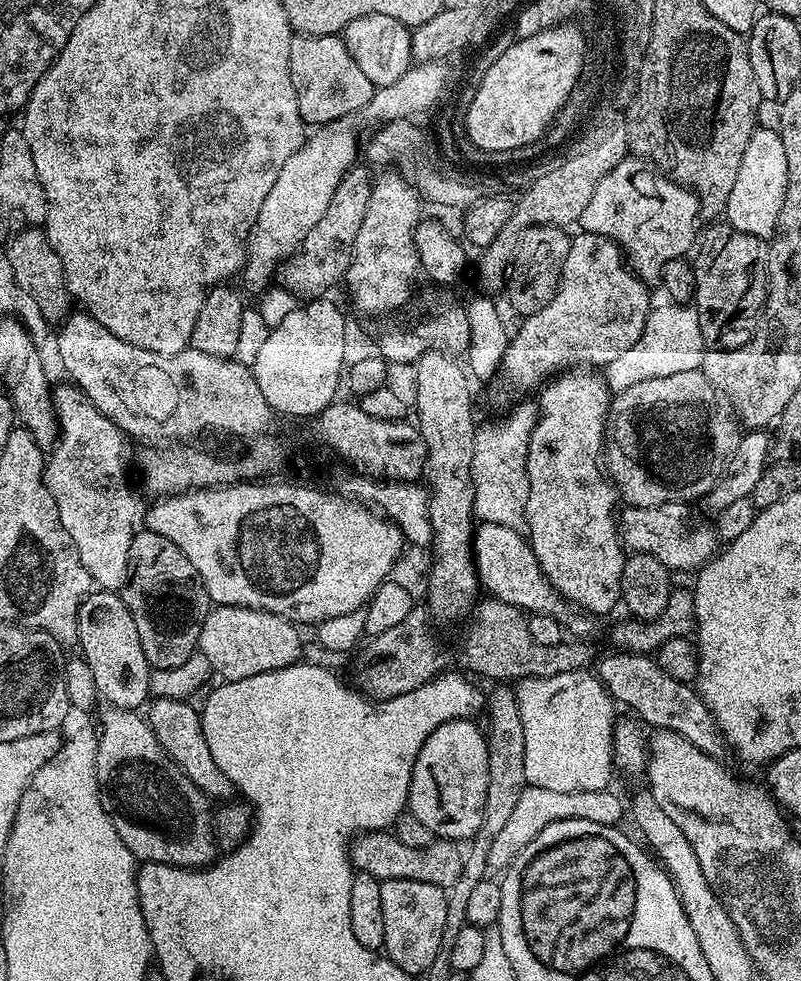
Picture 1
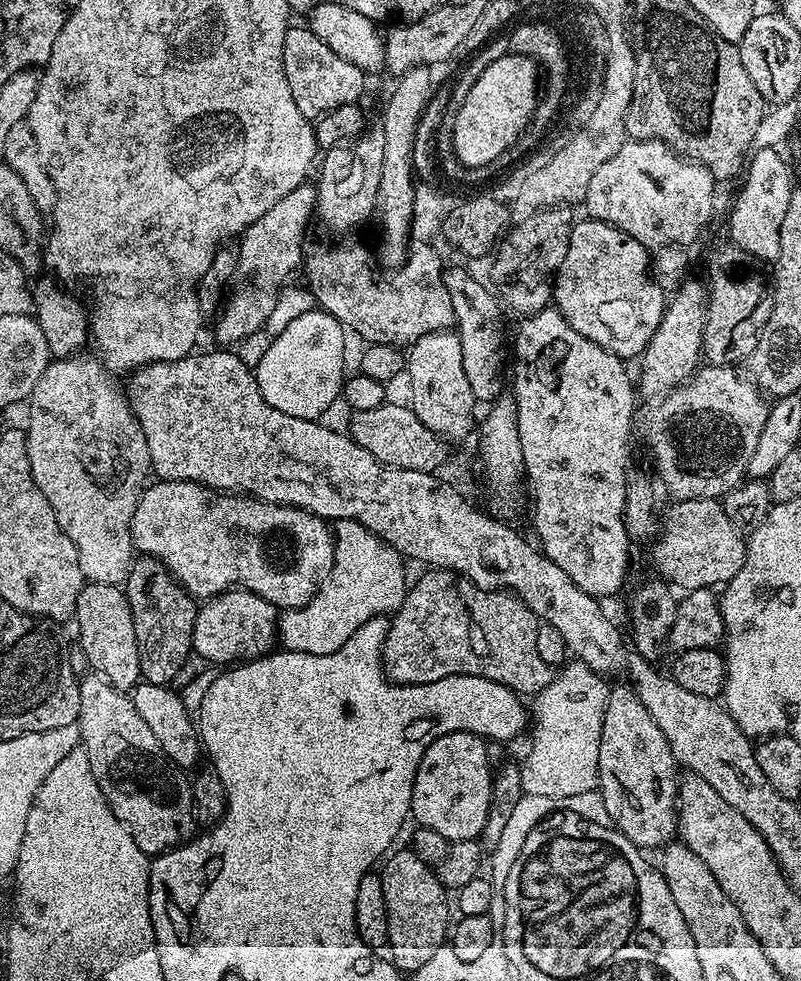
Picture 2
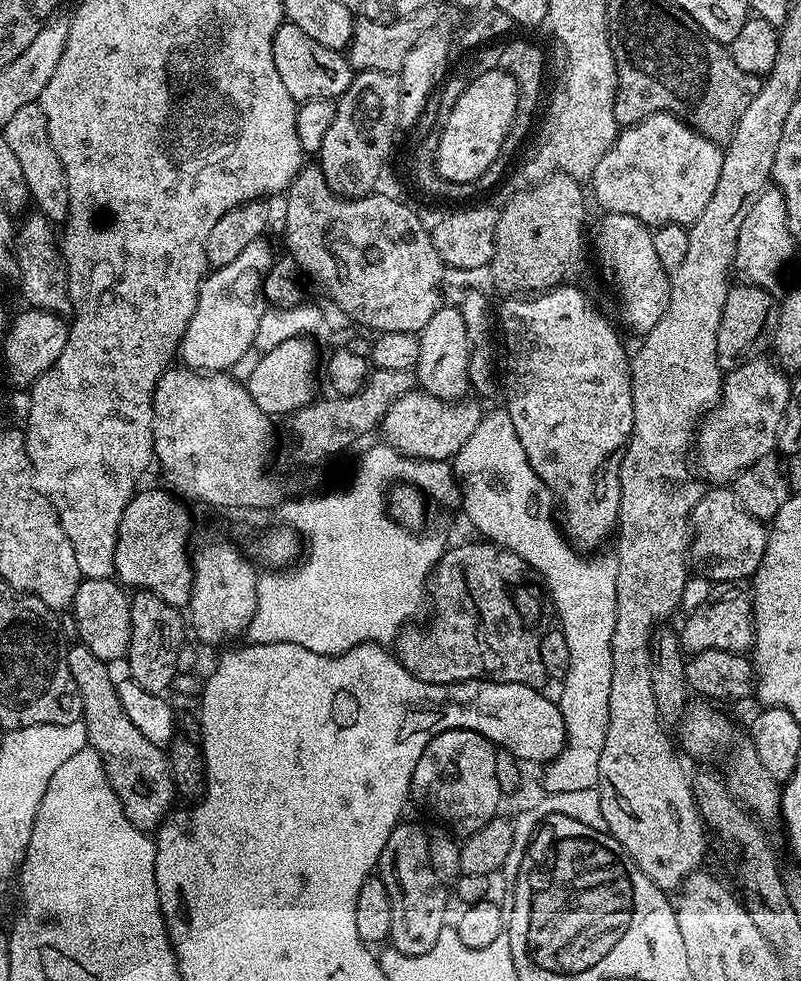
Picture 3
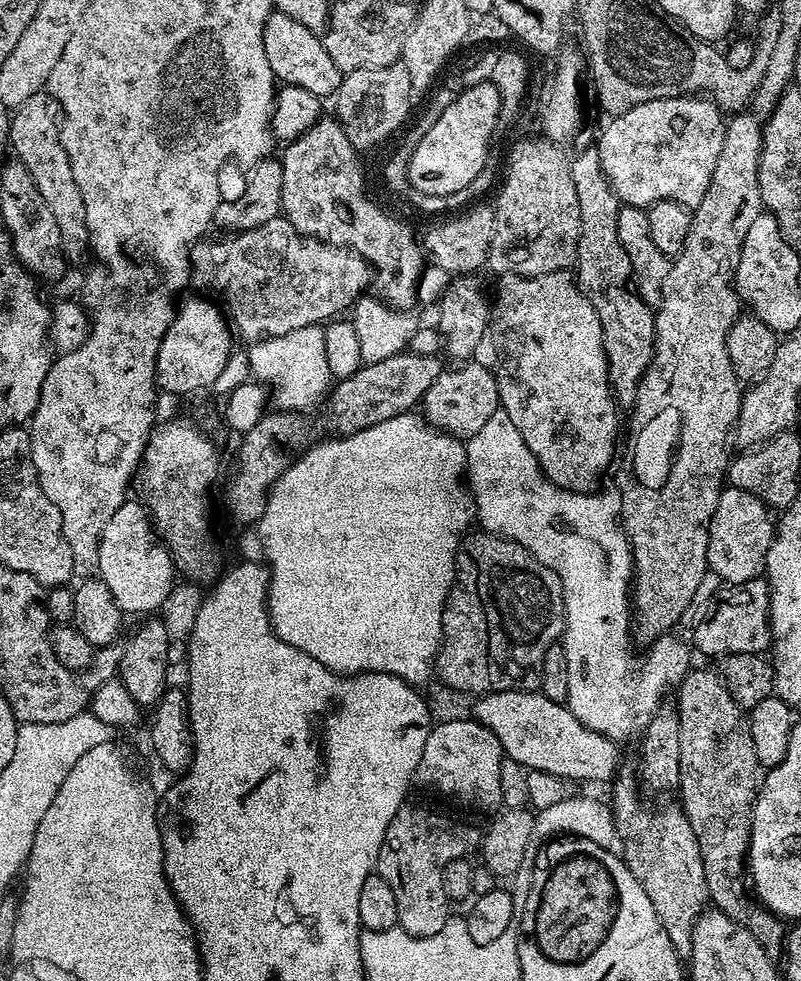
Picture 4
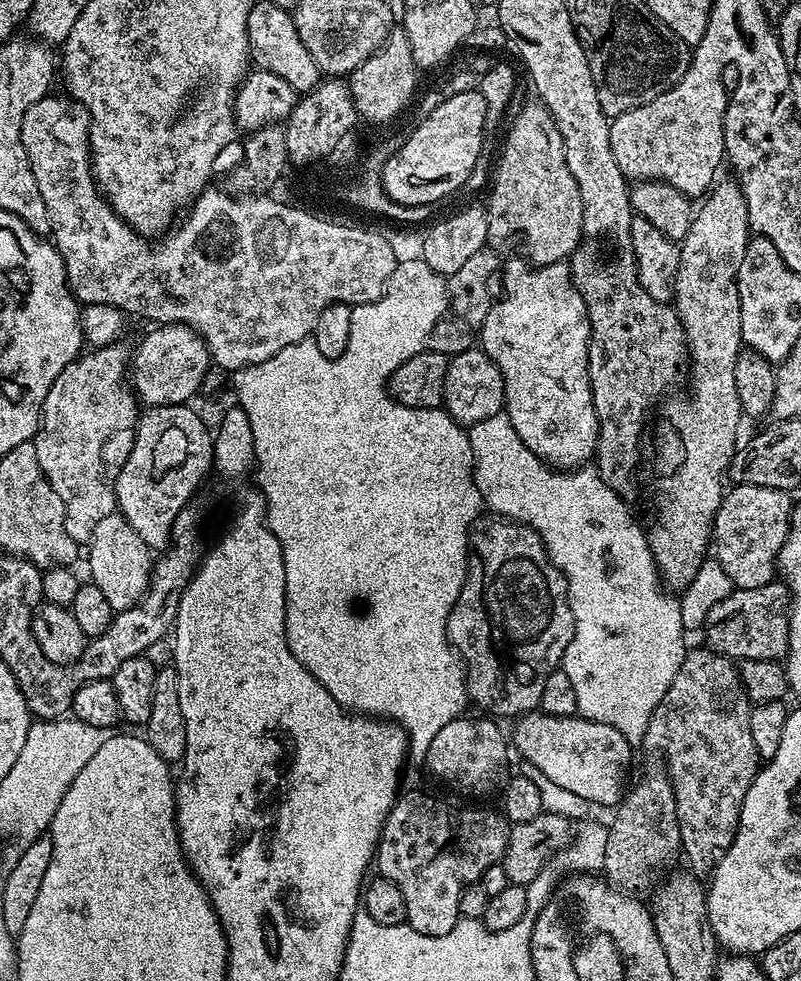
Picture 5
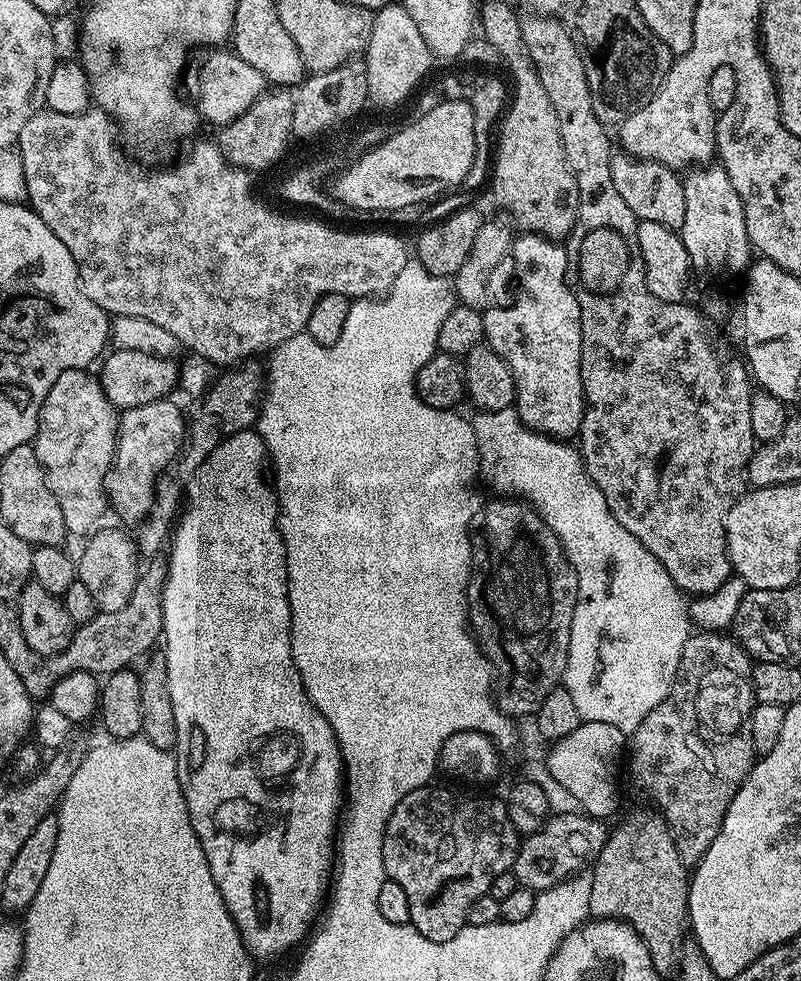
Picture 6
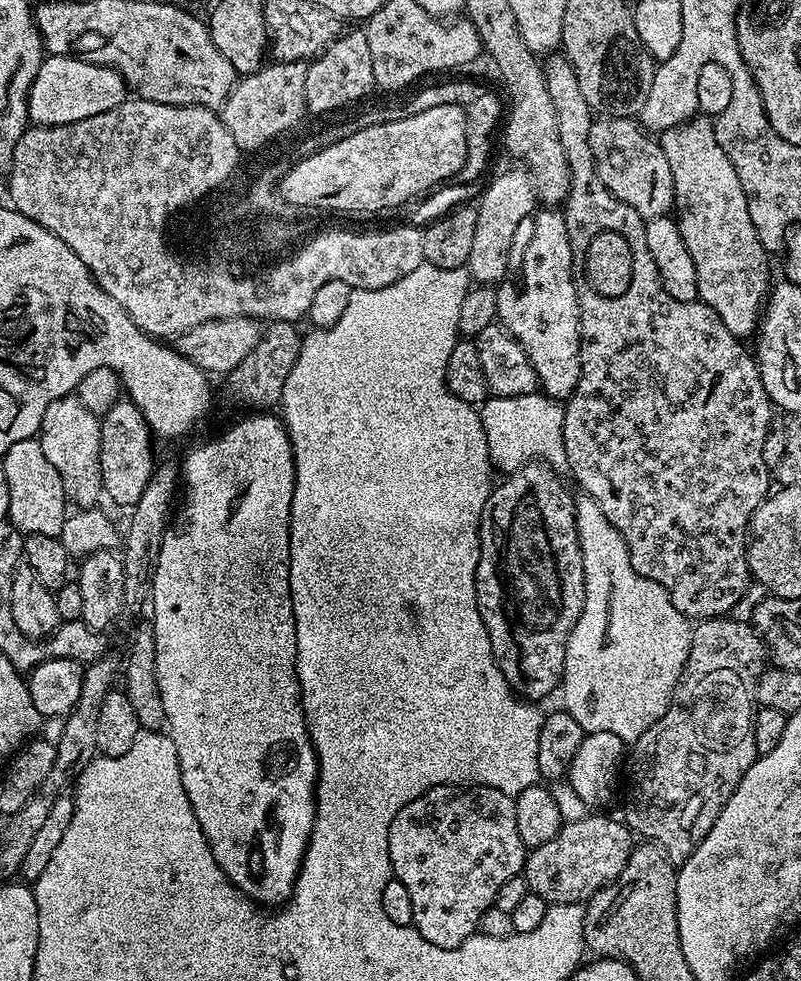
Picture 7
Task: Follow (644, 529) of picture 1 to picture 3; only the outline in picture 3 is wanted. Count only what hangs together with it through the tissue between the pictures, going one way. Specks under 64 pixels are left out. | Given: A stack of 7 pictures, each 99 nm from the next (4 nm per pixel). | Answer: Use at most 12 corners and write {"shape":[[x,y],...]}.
{"shape":[[709,487],[690,517],[690,564],[744,582],[768,528],[731,487]]}

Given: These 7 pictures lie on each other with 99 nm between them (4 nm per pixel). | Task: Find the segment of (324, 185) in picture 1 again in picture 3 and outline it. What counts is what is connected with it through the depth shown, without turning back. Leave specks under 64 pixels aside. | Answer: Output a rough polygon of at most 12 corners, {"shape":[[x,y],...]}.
{"shape":[[258,238],[201,280],[178,349],[227,373],[255,345],[272,248]]}

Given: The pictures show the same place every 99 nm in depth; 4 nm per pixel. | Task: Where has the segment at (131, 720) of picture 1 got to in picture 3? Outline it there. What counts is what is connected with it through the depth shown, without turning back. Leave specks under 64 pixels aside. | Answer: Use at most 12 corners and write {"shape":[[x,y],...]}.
{"shape":[[73,643],[88,747],[143,832],[178,796],[165,749],[126,718],[109,665]]}

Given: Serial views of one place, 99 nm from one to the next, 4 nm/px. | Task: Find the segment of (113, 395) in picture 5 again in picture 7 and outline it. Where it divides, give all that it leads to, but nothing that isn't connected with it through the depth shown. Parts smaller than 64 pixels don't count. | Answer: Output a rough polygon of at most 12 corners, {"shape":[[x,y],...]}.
{"shape":[[66,395],[38,439],[65,497],[95,509],[101,417]]}

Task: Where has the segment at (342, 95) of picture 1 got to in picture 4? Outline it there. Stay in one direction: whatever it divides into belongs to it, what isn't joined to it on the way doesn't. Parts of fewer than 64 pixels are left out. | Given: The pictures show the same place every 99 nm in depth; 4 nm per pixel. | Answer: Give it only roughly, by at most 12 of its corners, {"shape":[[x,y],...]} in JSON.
{"shape":[[273,10],[262,30],[281,85],[335,97],[342,73],[323,39]]}

